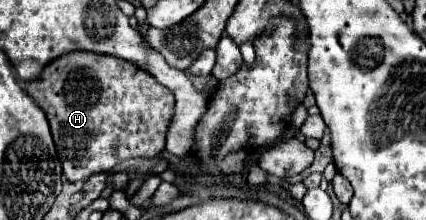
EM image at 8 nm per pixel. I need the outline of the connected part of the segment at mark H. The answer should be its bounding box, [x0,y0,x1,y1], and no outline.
[27,51,175,183]

